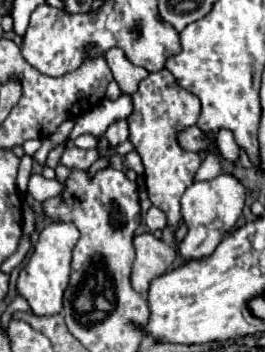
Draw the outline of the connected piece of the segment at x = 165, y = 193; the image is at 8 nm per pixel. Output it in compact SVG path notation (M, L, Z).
M168 70L148 74L148 78L140 82L140 88L132 98L134 112L128 116L130 142L134 144L136 152L144 162L144 180L148 198L156 208L160 208L166 214L168 226L176 228L182 220L180 198L184 190L194 182L194 174L202 164L202 158L198 154L186 152L178 146L176 134L196 124L200 116L200 100L192 92L186 92Z

